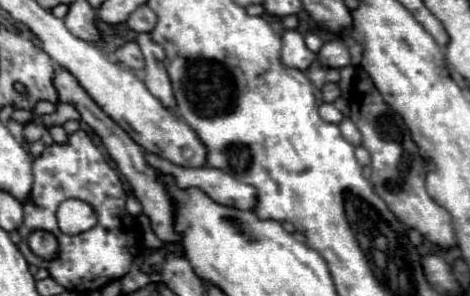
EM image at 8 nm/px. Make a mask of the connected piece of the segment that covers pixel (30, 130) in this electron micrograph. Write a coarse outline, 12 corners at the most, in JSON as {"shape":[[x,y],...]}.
{"shape":[[25,125],[25,141],[39,141],[43,131],[41,125]]}

